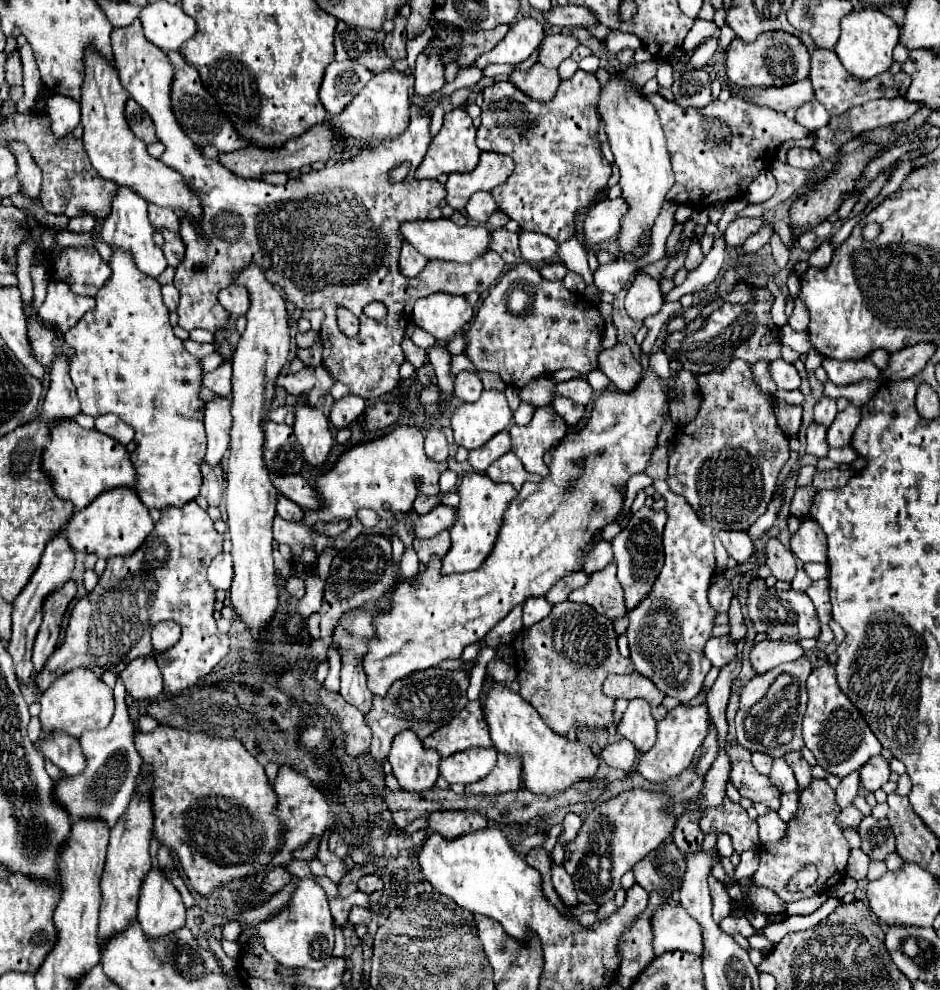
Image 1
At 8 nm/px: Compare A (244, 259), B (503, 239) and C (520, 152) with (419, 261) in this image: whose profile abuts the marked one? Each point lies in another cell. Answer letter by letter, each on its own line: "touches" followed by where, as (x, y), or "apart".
A: touches (418, 273)
B: apart
C: apart

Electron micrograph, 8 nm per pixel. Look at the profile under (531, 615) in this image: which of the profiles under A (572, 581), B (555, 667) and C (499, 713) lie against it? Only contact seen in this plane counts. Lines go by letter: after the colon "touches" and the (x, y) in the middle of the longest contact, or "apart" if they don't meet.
A: touches (548, 601)
B: touches (540, 619)
C: apart

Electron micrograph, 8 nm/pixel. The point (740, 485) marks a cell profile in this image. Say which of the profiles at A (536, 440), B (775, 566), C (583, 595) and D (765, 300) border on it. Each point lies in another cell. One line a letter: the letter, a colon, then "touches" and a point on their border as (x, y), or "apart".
A: apart
B: apart
C: apart
D: touches (726, 367)

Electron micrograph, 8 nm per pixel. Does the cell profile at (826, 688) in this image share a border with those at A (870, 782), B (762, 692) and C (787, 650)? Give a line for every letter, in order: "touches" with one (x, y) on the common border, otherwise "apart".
A: touches (867, 761)
B: touches (806, 706)
C: apart

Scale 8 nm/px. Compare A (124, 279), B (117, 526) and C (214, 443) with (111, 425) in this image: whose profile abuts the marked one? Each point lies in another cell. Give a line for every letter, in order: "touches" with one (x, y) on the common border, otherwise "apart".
A: touches (119, 419)
B: apart
C: apart

